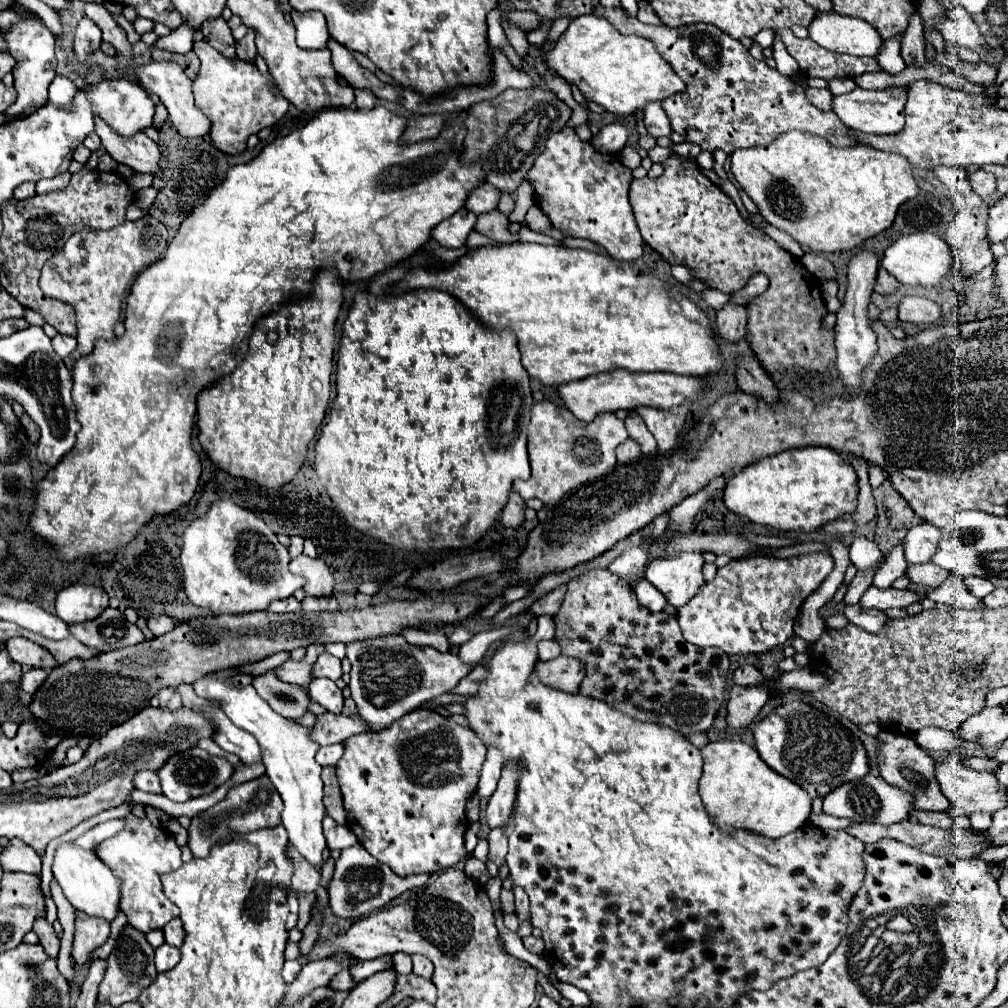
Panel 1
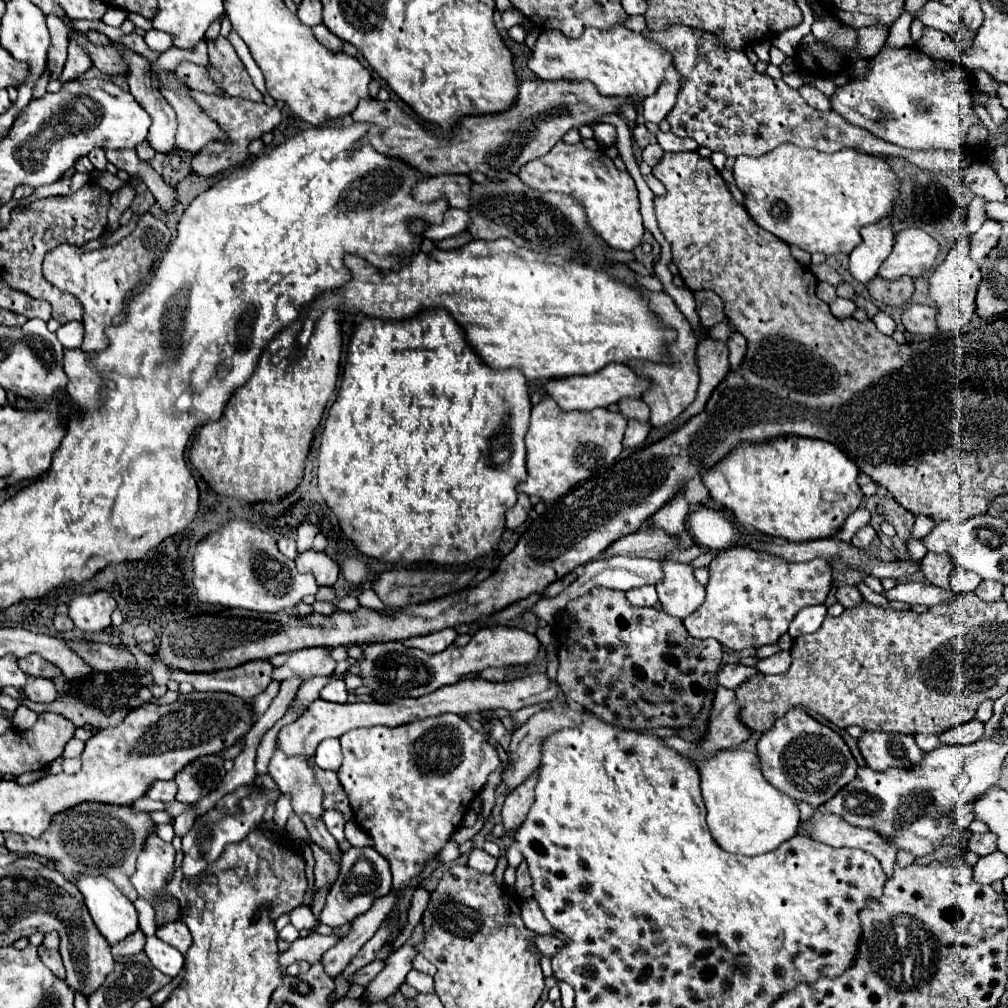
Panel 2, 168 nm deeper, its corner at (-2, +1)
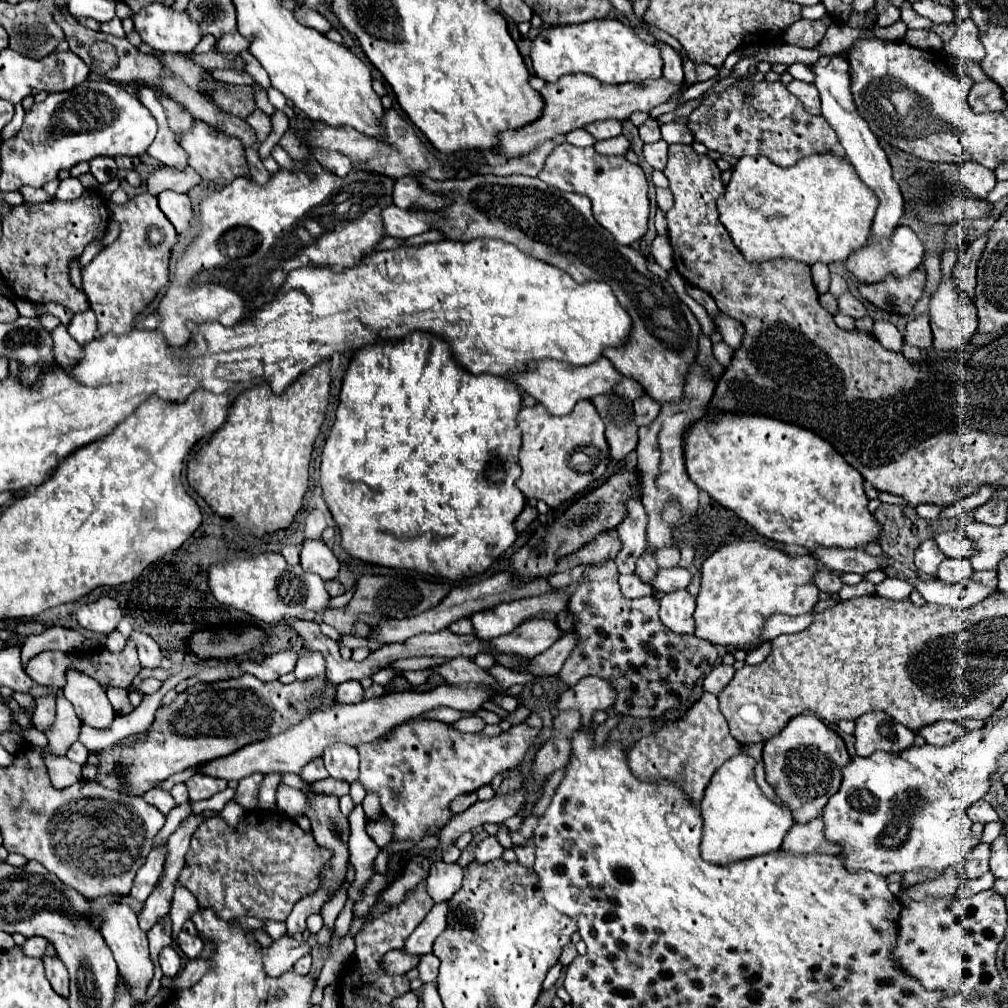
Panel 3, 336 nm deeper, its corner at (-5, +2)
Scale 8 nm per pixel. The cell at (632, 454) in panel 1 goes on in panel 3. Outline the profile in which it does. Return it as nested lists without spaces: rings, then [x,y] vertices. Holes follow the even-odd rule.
[[[644,394],[642,398],[638,398],[634,402],[634,424],[638,428],[648,426],[650,422],[654,422],[654,418],[658,416],[658,412],[660,412],[660,406],[648,394]]]

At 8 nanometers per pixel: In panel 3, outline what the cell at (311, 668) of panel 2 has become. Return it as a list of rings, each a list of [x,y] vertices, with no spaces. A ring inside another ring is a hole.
[[[286,650],[286,652],[278,652],[274,656],[268,656],[262,662],[244,662],[244,666],[240,666],[240,668],[248,674],[254,674],[262,682],[270,682],[270,680],[278,680],[282,674],[292,672],[296,660],[298,660],[298,652]]]

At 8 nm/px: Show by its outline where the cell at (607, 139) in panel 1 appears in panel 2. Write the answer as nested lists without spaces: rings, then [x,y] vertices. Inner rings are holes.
[[[597,123],[593,125],[593,137],[601,147],[611,147],[615,145],[615,127],[609,123]]]

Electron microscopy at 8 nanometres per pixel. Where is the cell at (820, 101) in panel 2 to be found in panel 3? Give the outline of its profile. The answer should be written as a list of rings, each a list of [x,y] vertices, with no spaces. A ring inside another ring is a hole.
[[[792,80],[788,84],[788,90],[802,100],[802,104],[806,106],[806,112],[820,114],[820,94],[818,94],[818,90],[816,90],[814,84],[806,84],[806,82],[800,82],[800,80]]]

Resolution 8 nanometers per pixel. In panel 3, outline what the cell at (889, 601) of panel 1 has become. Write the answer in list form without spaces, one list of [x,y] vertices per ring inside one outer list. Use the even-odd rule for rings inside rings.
[[[932,578],[928,582],[918,582],[916,590],[926,602],[948,608],[970,608],[994,592],[986,586],[976,584],[974,580],[966,580],[960,584],[944,584],[938,578]]]

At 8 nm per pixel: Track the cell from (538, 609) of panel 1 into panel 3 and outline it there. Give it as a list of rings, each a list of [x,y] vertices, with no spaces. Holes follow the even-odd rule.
[[[576,566],[576,568],[572,568],[572,570],[564,570],[564,572],[560,572],[560,574],[552,574],[552,576],[548,578],[548,584],[550,584],[552,588],[566,588],[566,586],[574,584],[576,580],[580,580],[582,574],[584,574],[582,566]]]

